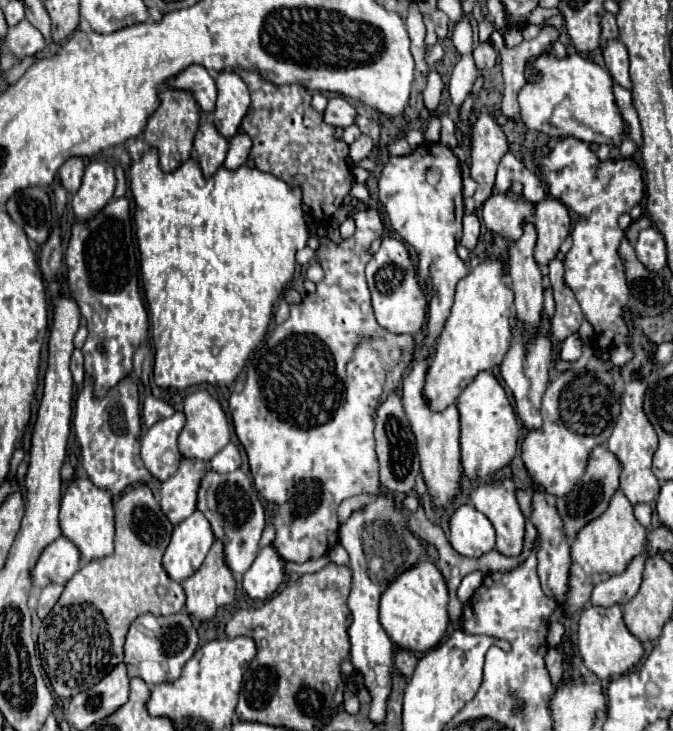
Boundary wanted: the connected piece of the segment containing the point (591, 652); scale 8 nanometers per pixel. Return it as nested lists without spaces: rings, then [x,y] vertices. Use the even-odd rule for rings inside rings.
[[[587,606],[581,616],[579,616],[579,640],[577,640],[577,650],[579,656],[583,658],[585,666],[601,680],[609,680],[613,676],[627,674],[637,666],[637,662],[643,658],[645,648],[643,644],[627,630],[621,608],[609,606],[609,608],[597,608],[597,606]]]

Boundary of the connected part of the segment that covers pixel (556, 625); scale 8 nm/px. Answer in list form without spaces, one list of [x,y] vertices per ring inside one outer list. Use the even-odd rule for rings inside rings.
[[[553,622],[553,624],[551,624],[551,628],[549,628],[549,636],[547,636],[547,644],[549,644],[551,648],[559,646],[559,642],[561,642],[563,634],[565,634],[565,626],[563,626],[561,622]]]

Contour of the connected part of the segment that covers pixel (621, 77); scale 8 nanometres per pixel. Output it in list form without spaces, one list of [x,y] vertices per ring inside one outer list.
[[[607,40],[603,44],[603,60],[605,68],[609,70],[611,78],[621,86],[621,88],[631,88],[631,78],[629,78],[629,58],[627,58],[627,48],[621,40]]]

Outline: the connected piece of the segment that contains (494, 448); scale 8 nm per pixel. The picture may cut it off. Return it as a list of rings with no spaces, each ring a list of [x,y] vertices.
[[[491,370],[479,372],[457,400],[461,414],[461,464],[469,478],[489,476],[511,462],[519,442],[519,424],[513,406]]]

